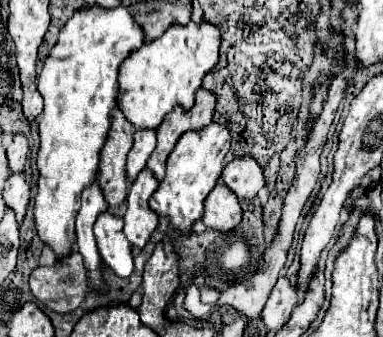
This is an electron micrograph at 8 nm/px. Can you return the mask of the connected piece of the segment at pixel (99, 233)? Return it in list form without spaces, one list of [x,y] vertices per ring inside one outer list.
[[[102,213],[94,225],[94,237],[98,241],[98,251],[102,255],[102,261],[118,275],[118,277],[130,277],[134,271],[132,263],[132,245],[126,241],[122,231],[124,221],[120,217],[114,217],[112,213]]]

